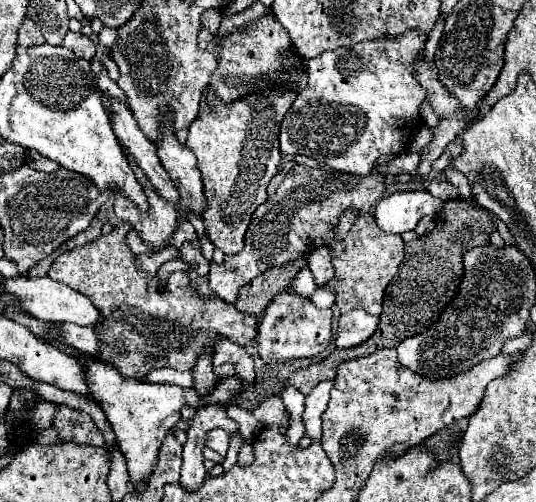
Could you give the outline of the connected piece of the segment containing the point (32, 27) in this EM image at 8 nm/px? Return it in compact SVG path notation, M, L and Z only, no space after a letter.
M26 18L18 30L18 44L20 46L36 46L42 42L44 42L44 38L42 38L40 28L34 24L34 20Z

